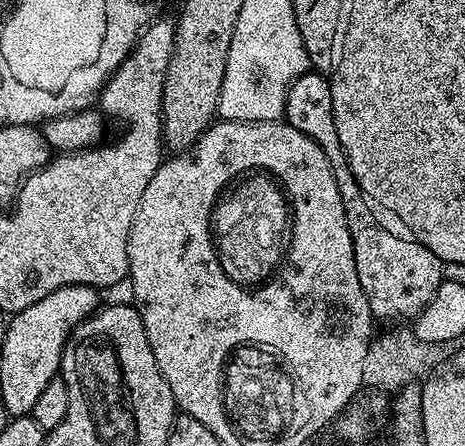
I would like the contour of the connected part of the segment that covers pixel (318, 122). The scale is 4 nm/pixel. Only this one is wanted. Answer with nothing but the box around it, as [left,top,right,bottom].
[282,69,445,320]

